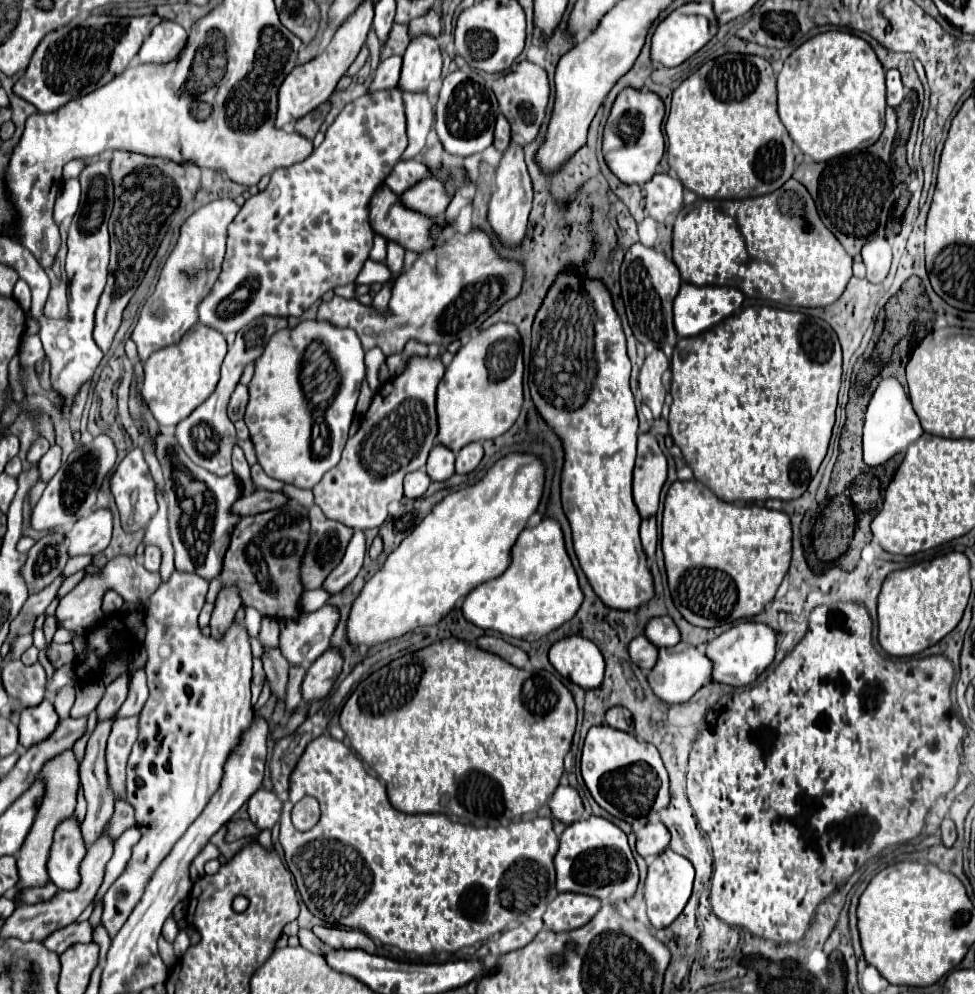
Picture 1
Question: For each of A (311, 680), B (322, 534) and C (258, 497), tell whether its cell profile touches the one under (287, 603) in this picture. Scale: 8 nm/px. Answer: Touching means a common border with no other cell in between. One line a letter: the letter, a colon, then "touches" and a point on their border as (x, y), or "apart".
A: apart
B: touches (304, 550)
C: touches (267, 510)

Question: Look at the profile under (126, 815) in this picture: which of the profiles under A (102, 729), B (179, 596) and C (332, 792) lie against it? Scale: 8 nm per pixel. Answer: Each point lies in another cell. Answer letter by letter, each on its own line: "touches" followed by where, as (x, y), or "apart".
A: touches (111, 814)
B: touches (133, 811)
C: apart

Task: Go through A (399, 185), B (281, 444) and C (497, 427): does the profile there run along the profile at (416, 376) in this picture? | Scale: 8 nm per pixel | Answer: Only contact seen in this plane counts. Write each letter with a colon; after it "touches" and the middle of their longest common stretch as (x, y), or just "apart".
A: apart
B: touches (333, 466)
C: touches (434, 403)

